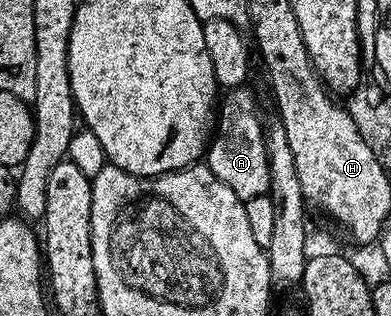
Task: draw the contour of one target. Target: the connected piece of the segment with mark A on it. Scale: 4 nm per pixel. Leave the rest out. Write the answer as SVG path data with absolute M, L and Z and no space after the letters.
M249 87L228 90L220 98L215 132L207 150L207 164L242 201L250 201L269 192L269 160L265 150L265 125L257 114L257 101Z

